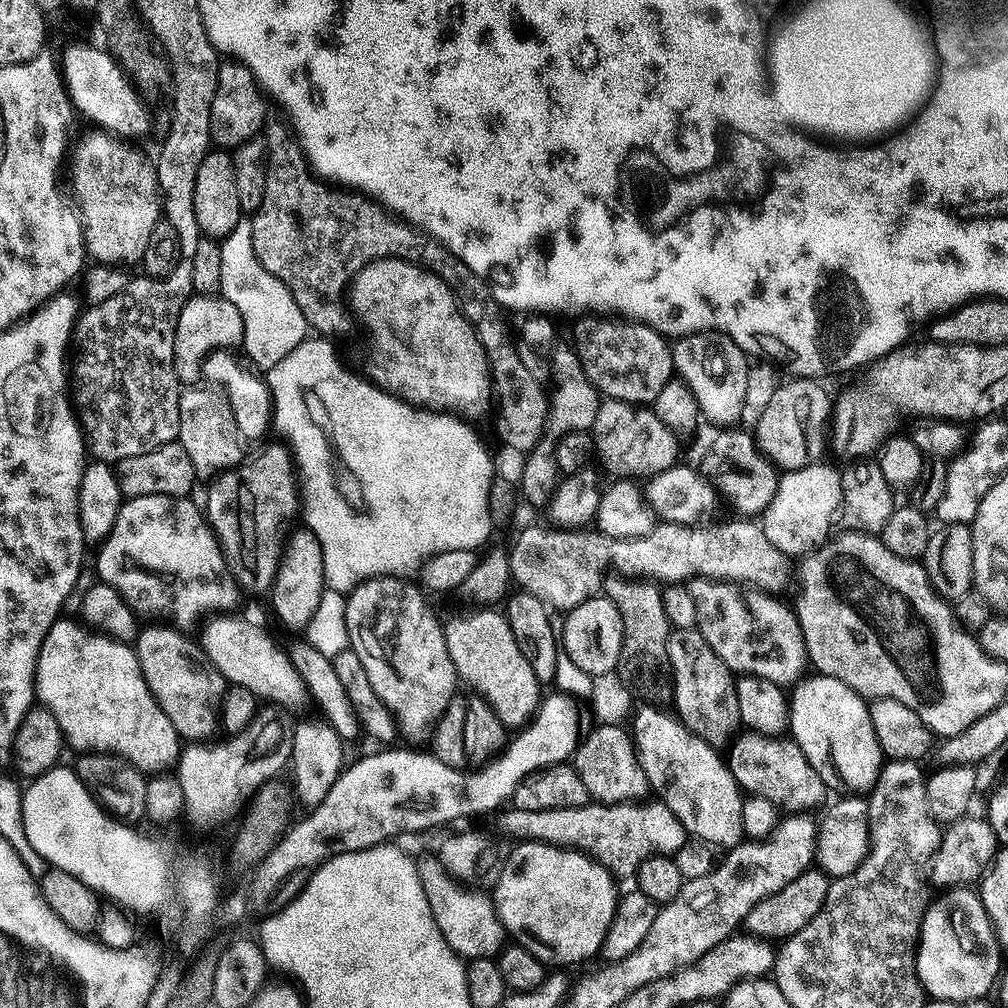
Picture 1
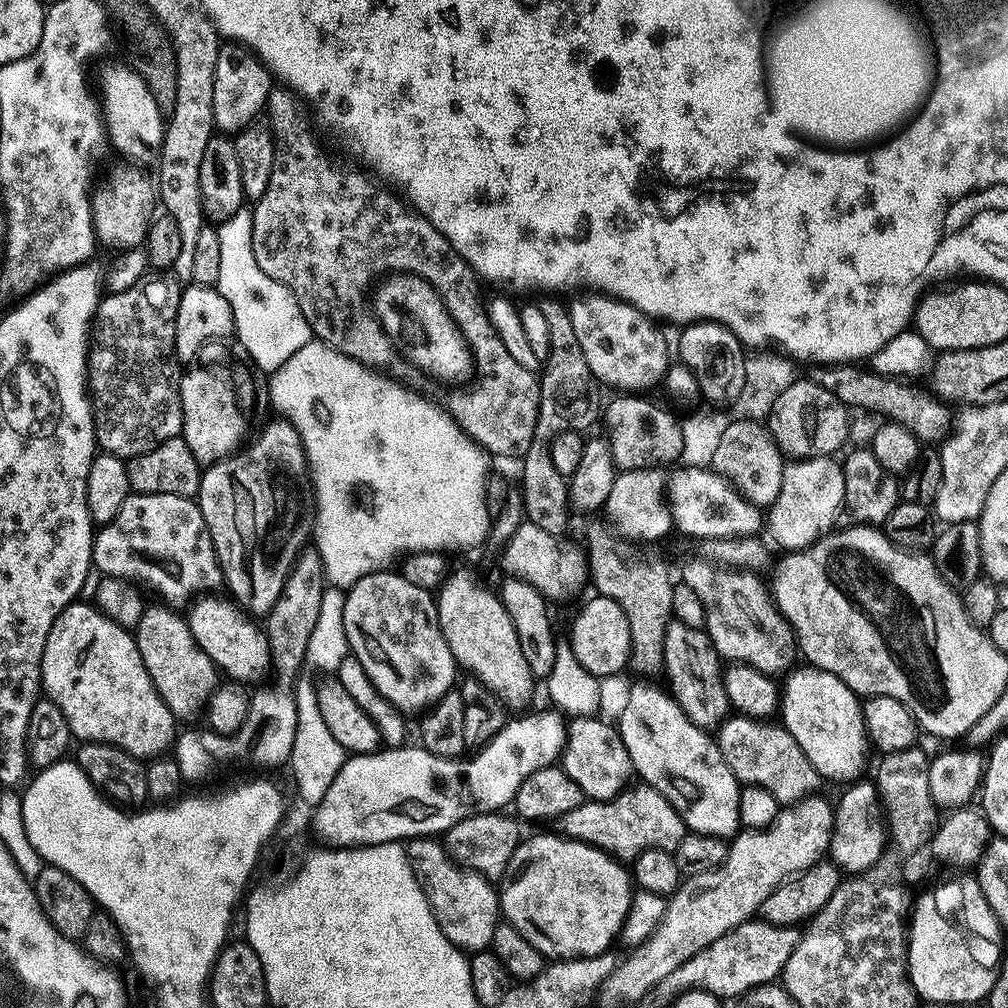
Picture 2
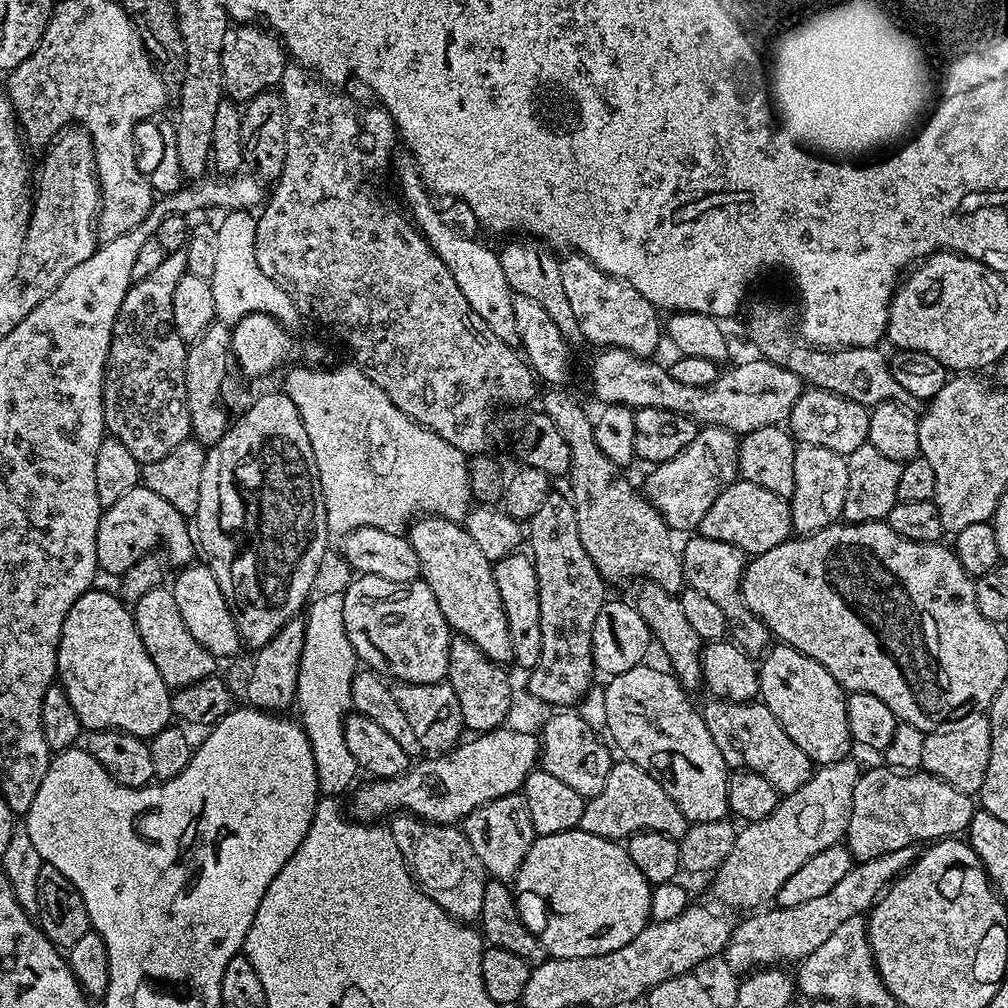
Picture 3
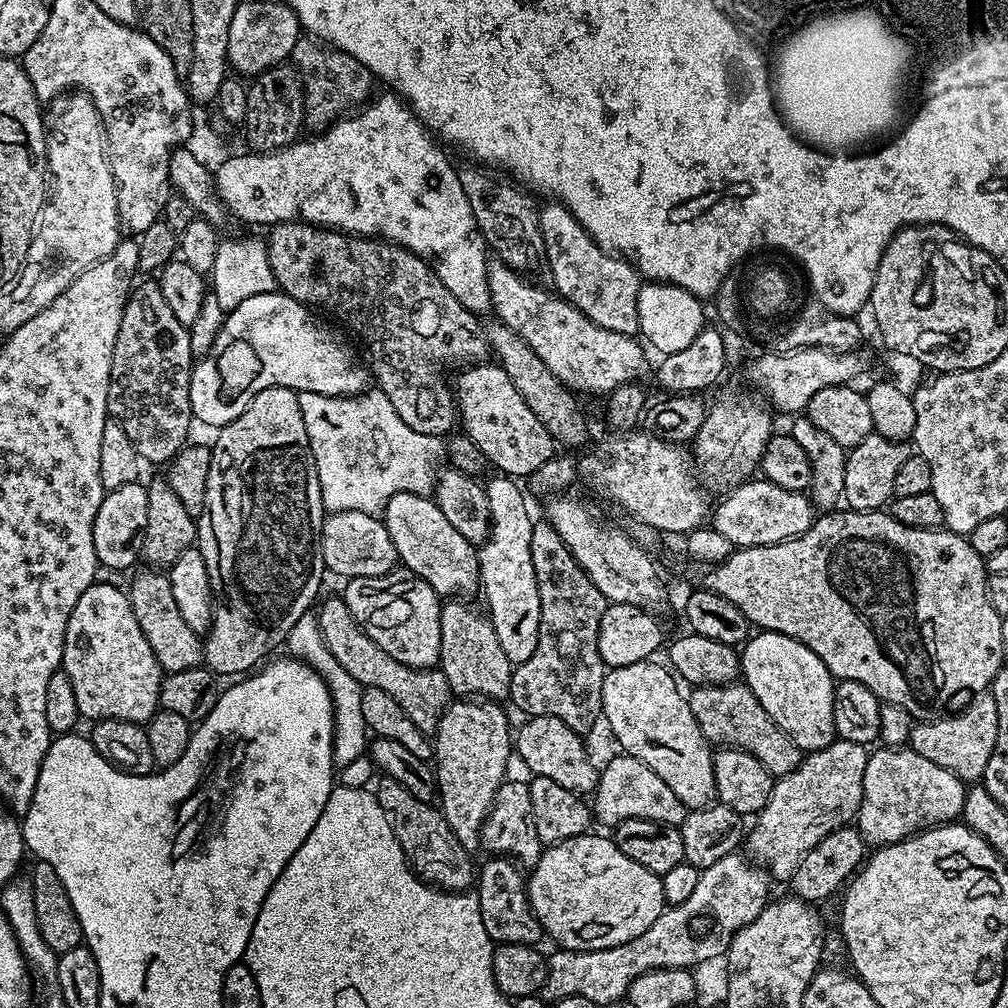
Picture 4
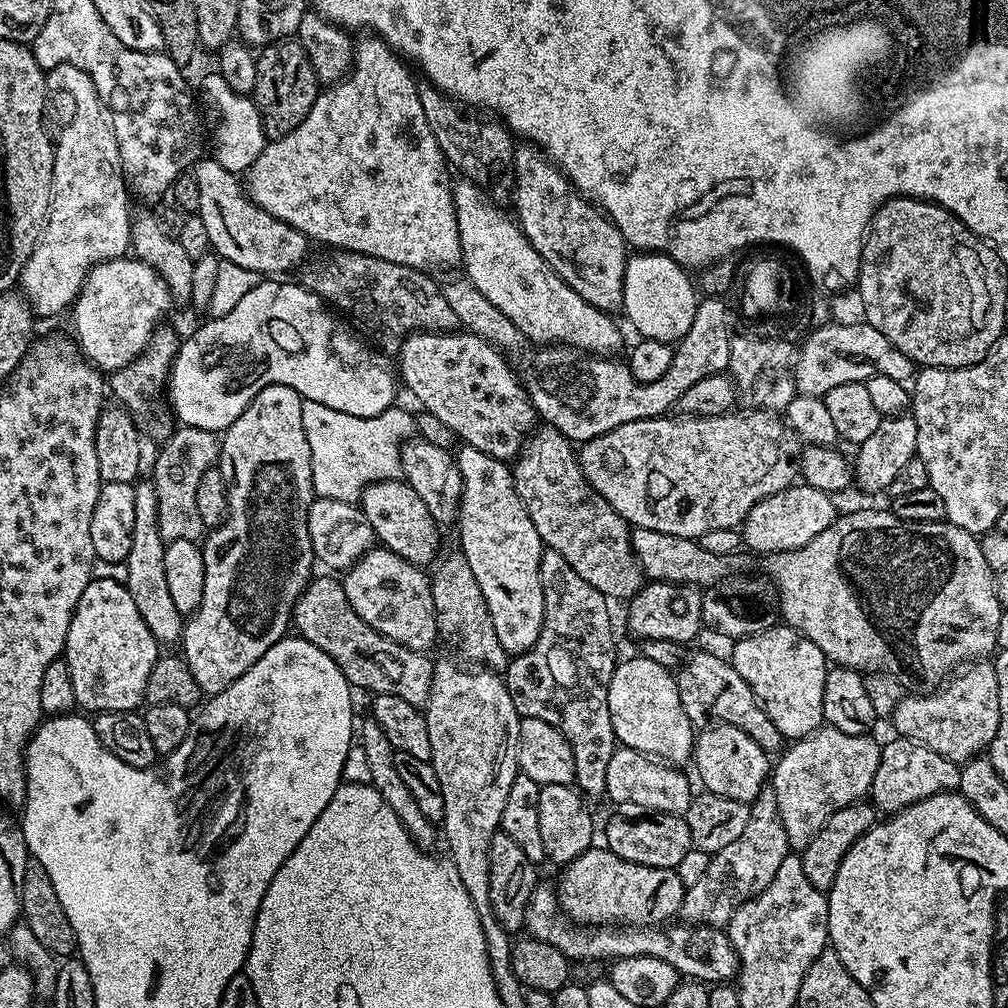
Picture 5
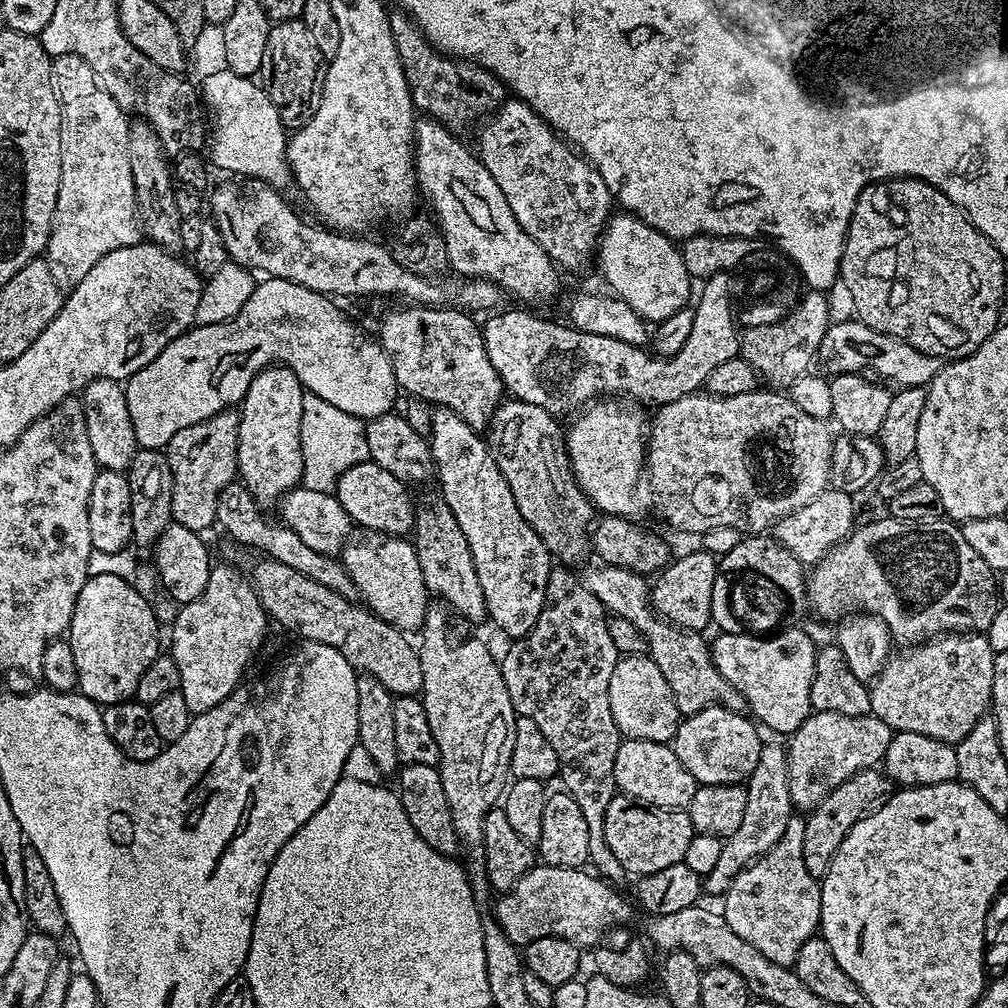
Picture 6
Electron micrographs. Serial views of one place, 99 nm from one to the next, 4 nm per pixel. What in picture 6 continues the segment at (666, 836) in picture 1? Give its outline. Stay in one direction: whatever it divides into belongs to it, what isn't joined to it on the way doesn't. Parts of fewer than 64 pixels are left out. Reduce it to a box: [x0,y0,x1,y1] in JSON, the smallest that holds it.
[614,739,698,809]

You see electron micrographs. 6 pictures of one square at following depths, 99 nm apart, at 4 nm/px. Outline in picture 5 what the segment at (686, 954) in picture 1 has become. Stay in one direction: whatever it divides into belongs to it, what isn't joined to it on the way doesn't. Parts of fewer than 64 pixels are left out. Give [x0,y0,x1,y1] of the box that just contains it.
[770,726,881,850]

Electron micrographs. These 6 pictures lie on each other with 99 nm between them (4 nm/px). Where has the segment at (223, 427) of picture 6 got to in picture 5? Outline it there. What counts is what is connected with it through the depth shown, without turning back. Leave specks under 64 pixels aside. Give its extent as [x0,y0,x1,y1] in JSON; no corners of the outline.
[150,426,220,542]

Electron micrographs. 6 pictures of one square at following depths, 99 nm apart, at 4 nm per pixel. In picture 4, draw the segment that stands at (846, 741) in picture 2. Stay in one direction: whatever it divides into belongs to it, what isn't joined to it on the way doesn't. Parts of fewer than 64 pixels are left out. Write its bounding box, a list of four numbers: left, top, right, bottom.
[740,631,837,753]

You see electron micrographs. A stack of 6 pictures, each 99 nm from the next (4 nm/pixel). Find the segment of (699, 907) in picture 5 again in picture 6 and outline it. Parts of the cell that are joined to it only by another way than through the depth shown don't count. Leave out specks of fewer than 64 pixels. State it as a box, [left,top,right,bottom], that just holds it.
[702,743,794,898]

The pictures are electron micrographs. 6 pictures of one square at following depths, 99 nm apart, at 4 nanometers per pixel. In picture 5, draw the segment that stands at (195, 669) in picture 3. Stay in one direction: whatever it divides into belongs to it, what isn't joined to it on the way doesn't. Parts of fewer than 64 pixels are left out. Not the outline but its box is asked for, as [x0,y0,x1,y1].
[124,478,186,646]

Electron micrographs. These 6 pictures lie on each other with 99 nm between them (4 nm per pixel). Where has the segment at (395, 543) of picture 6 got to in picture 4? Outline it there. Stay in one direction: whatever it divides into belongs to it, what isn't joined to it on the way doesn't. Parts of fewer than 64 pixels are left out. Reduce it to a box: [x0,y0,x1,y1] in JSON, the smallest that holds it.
[342,566,442,668]

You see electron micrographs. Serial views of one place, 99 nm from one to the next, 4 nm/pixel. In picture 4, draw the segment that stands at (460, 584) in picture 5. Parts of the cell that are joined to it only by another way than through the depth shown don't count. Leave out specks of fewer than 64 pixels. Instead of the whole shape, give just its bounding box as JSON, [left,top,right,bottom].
[440,598,513,702]

